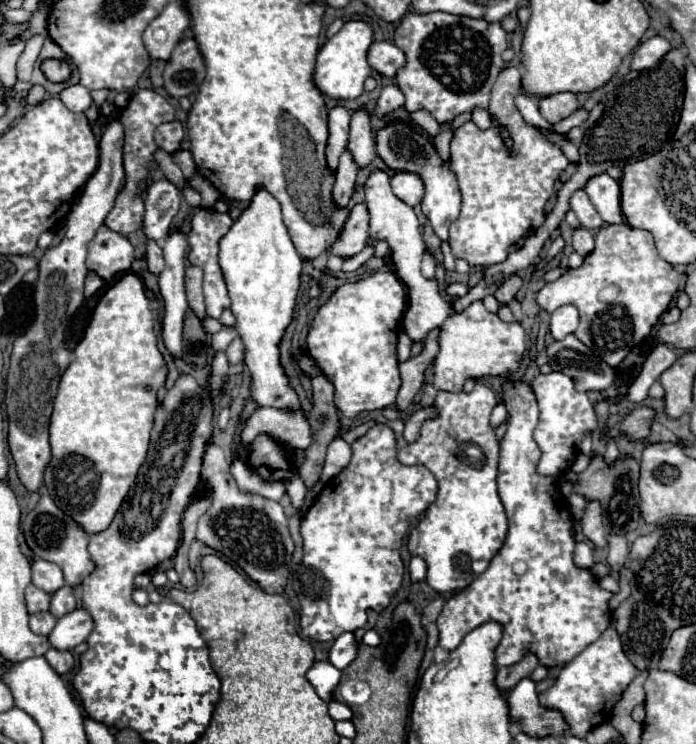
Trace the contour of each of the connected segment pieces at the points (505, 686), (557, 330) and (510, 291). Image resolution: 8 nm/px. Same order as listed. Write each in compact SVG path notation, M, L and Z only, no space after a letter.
M527 654L521 662L517 662L513 666L501 666L501 668L497 668L497 674L495 674L497 688L503 694L507 694L519 680L527 678L535 670L537 664L539 664L539 660L533 654Z
M561 306L551 314L551 336L563 340L567 334L575 332L579 326L579 312L575 306Z
M513 274L507 282L503 282L499 288L497 288L497 292L493 294L501 304L507 304L507 302L511 302L513 298L515 298L515 294L519 292L519 288L523 286L523 280L517 276L517 274Z

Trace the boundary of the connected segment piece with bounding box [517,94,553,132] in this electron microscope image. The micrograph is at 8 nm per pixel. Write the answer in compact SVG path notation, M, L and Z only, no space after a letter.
M521 94L521 96L517 96L517 108L519 108L519 112L523 114L523 118L525 118L529 124L533 124L533 126L537 126L537 128L541 128L541 130L553 132L553 124L549 124L549 122L539 114L539 110L537 110L537 98L531 98L531 96Z

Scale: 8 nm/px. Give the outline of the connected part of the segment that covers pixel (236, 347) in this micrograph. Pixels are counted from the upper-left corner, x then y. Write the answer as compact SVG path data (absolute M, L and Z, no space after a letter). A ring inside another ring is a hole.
M235 338L235 340L229 344L229 348L225 350L225 354L227 354L227 360L229 360L229 364L241 364L241 362L243 362L243 356L245 356L241 338Z

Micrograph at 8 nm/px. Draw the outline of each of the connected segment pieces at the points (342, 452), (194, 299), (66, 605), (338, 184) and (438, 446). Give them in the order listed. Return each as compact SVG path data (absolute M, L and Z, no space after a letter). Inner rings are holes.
M335 438L331 444L329 444L329 450L327 450L327 460L325 460L325 468L323 468L323 476L321 480L327 482L329 478L337 476L351 460L351 446L343 440L343 438Z
M189 266L185 270L185 288L187 300L193 312L203 318L205 316L205 302L203 302L203 270L197 266Z
M63 586L57 592L53 592L51 598L51 614L57 614L57 618L61 618L63 614L67 614L69 610L75 610L75 596L73 596L73 588L71 586Z
M347 148L339 158L339 166L337 166L337 174L335 174L337 180L335 180L335 188L333 188L333 198L335 198L337 206L347 206L349 204L357 172L359 172L357 162L353 160L351 150Z
M477 384L471 394L439 392L435 400L437 418L425 420L419 440L399 450L401 464L423 464L433 472L433 476L439 482L437 500L427 508L423 520L409 534L409 552L421 556L427 562L427 584L437 592L463 590L473 578L477 578L489 566L491 558L503 546L507 536L507 518L495 482L499 440L495 436L493 426L489 424L491 410L497 402L499 402L497 394L483 384ZM465 444L475 444L483 454L465 454Z

